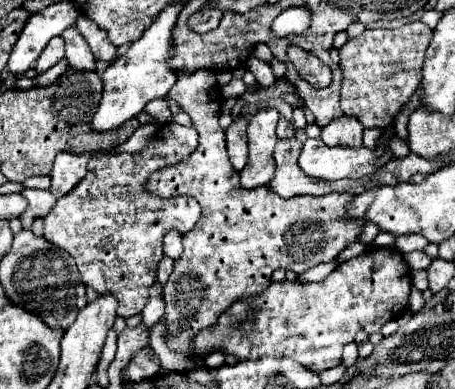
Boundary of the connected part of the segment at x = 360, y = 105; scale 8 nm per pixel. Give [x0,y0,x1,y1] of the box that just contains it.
[340,21,432,127]

